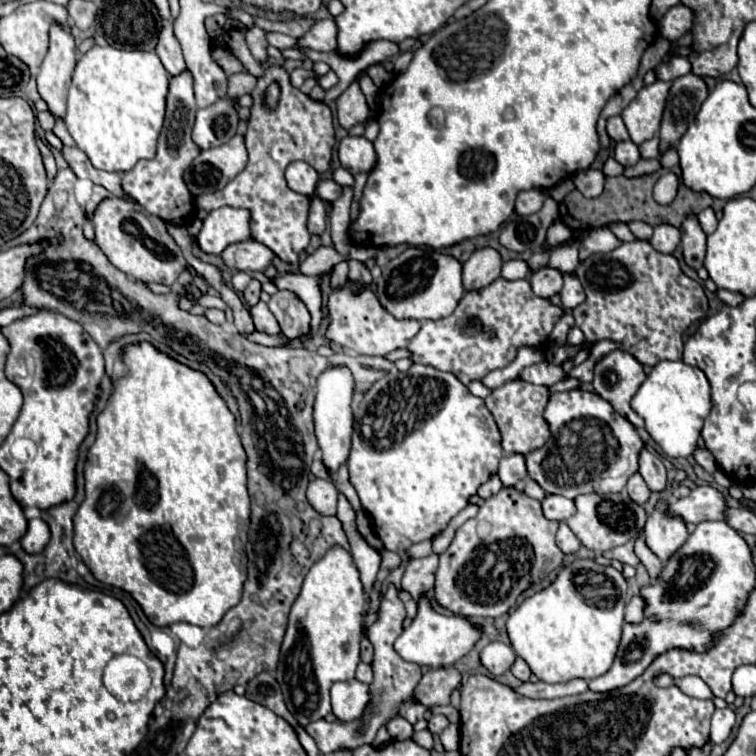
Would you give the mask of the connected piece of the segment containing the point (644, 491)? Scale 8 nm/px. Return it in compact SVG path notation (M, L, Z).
M633 474L633 476L629 478L629 482L627 482L627 494L629 494L629 498L631 498L633 502L645 504L647 498L649 498L649 494L651 494L651 490L647 488L645 480L643 480L639 474Z

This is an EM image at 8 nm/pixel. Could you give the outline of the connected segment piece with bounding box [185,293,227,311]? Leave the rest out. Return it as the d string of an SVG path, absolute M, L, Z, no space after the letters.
M186 293L185 297L189 298L190 300L195 300L196 304L200 304L204 308L217 308L224 311L227 308L227 305L220 297L211 296L208 294L201 295L201 297L198 297L198 296L196 297L191 293Z

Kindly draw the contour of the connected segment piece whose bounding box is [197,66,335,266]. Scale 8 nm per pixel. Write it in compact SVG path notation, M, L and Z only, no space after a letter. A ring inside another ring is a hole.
M271 66L265 76L259 78L253 90L251 118L247 124L245 146L249 152L247 168L237 174L223 190L201 194L197 198L197 208L215 210L221 206L235 206L251 210L251 238L271 248L281 260L297 264L299 256L307 250L311 234L307 230L307 206L309 200L303 194L293 192L285 182L285 168L295 160L305 160L315 166L317 172L331 168L331 148L335 144L333 136L333 116L331 110L317 100L311 100L301 90L289 84L289 74L281 66ZM271 82L281 86L279 104L271 110L265 108L265 90Z

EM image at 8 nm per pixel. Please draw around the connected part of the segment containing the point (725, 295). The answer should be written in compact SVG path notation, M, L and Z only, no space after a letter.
M717 290L715 296L725 302L727 306L739 306L739 302L743 302L743 296L741 294L735 294L735 292L727 292L727 290Z

